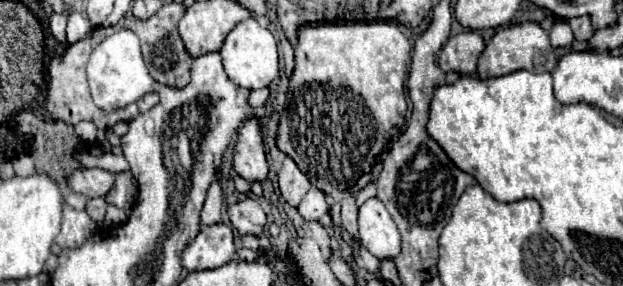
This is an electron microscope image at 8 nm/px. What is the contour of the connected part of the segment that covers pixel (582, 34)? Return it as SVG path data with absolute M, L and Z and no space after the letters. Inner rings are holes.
M578 16L578 18L572 18L572 20L568 20L568 24L570 24L570 28L572 28L572 32L574 32L576 40L580 40L580 42L590 40L590 36L592 36L594 28L592 28L592 24L590 24L588 16Z

